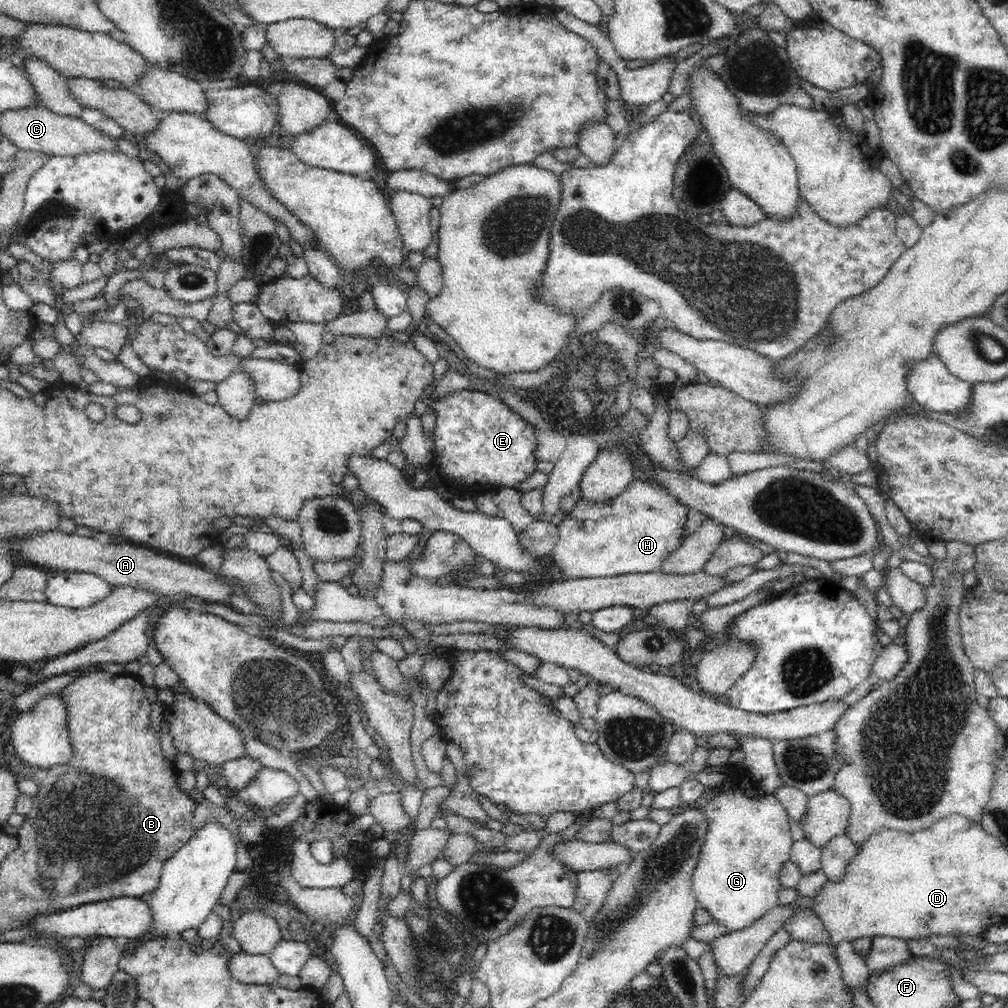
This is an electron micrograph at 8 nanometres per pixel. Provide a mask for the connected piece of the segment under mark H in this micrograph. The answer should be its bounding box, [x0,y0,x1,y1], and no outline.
[550,480,688,580]

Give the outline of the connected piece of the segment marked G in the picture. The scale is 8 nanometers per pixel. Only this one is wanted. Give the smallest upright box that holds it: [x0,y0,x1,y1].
[691,774,794,933]

